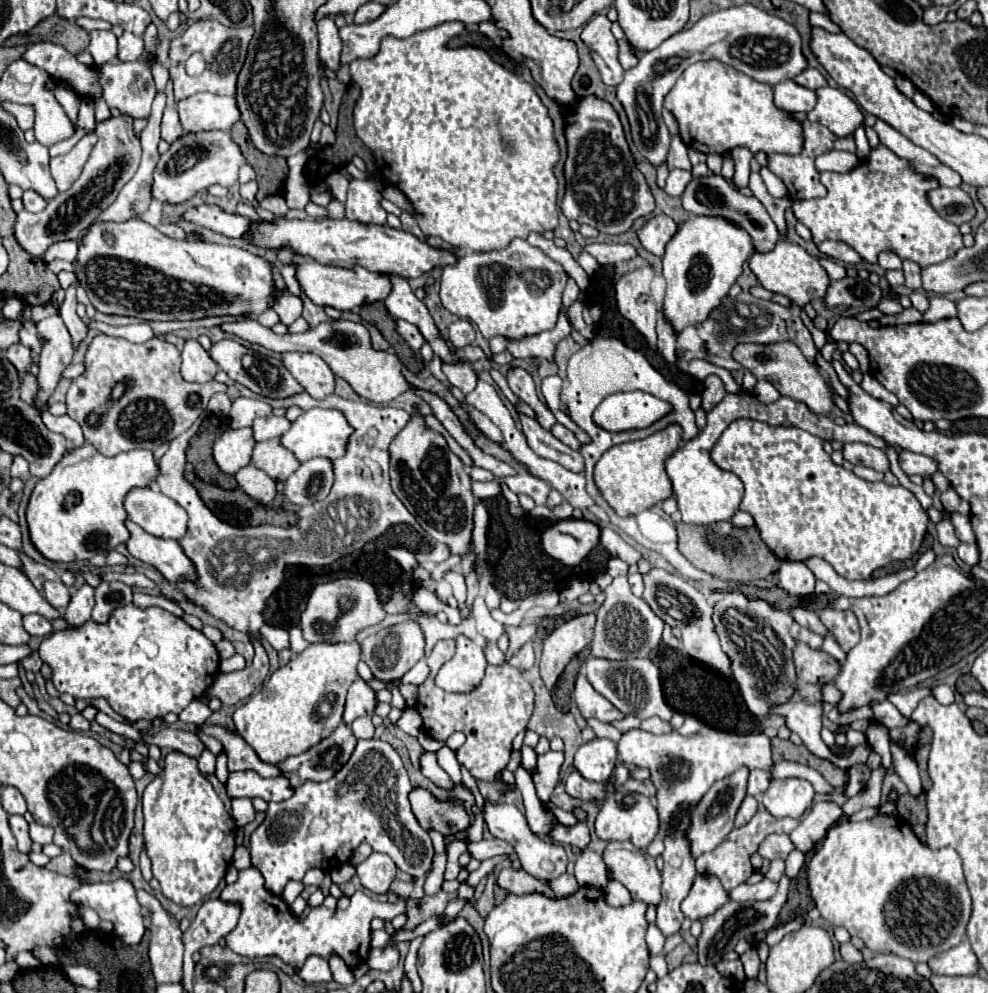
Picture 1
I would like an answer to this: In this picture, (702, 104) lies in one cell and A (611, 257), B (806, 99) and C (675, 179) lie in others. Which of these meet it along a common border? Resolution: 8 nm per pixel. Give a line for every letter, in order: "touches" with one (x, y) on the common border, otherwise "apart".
A: apart
B: touches (774, 103)
C: apart

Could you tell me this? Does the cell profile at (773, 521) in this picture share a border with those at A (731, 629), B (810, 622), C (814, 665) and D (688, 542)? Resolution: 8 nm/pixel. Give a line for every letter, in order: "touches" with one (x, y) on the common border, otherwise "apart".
A: apart
B: apart
C: apart
D: touches (766, 544)

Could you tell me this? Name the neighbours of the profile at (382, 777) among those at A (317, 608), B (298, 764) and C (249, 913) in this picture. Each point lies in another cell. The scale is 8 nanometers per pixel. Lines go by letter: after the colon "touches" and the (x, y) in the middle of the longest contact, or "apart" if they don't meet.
A: apart
B: touches (335, 771)
C: touches (263, 881)

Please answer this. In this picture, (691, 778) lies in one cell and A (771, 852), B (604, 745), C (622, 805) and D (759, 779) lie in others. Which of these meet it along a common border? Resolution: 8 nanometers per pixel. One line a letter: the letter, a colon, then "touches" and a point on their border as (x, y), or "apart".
A: apart
B: touches (617, 752)
C: touches (657, 810)
D: touches (760, 769)

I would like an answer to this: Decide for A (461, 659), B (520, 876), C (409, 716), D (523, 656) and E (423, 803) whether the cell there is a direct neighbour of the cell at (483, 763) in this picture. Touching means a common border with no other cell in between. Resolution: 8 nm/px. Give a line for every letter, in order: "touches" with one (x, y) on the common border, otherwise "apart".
A: touches (448, 661)
B: apart
C: touches (420, 717)
D: touches (514, 666)
E: apart

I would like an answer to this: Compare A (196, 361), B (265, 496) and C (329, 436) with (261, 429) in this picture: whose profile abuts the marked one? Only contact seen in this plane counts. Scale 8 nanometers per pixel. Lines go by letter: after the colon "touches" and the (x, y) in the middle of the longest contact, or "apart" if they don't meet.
A: apart
B: apart
C: touches (285, 431)

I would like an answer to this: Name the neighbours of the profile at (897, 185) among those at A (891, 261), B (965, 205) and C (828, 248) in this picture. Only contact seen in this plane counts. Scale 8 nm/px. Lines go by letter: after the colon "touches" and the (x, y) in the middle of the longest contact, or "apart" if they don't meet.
A: touches (892, 251)
B: touches (936, 211)
C: touches (845, 242)

